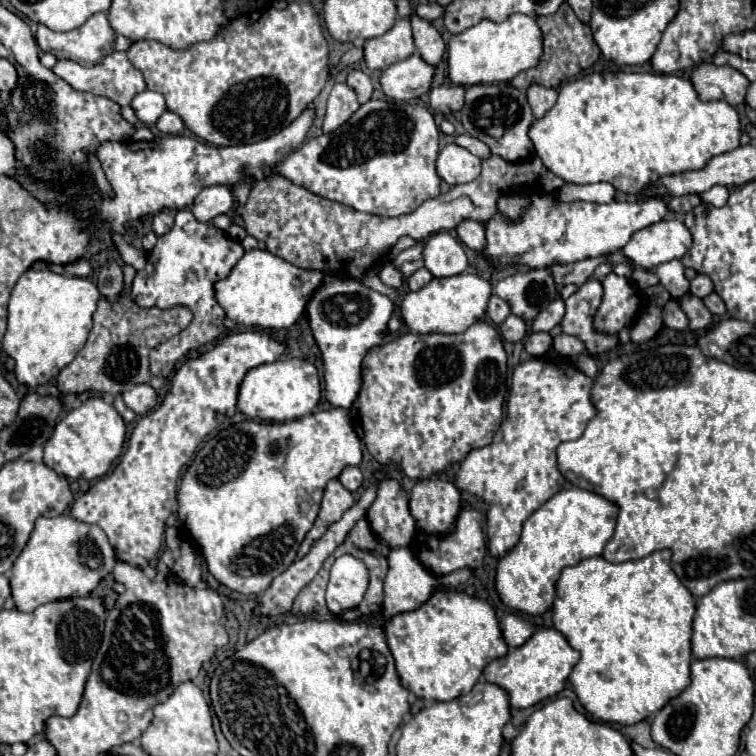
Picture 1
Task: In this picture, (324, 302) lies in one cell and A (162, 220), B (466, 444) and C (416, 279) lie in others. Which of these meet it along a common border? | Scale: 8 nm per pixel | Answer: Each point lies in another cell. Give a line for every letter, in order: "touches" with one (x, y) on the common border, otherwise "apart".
A: apart
B: touches (361, 372)
C: apart

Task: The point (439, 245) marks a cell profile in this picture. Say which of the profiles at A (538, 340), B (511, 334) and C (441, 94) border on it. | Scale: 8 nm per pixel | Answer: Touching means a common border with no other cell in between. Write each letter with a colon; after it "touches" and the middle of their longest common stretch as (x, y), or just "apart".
A: apart
B: apart
C: apart

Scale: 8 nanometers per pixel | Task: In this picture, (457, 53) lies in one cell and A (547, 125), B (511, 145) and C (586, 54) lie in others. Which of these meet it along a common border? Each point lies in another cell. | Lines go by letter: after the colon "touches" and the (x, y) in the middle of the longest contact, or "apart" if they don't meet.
A: apart
B: touches (487, 83)
C: touches (540, 56)

